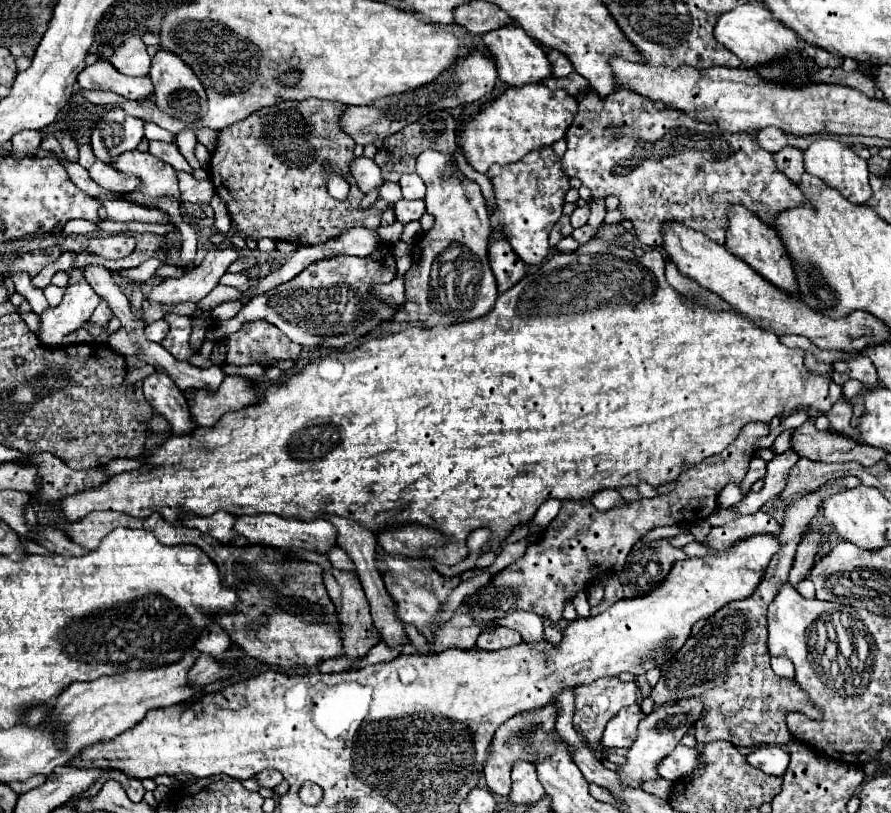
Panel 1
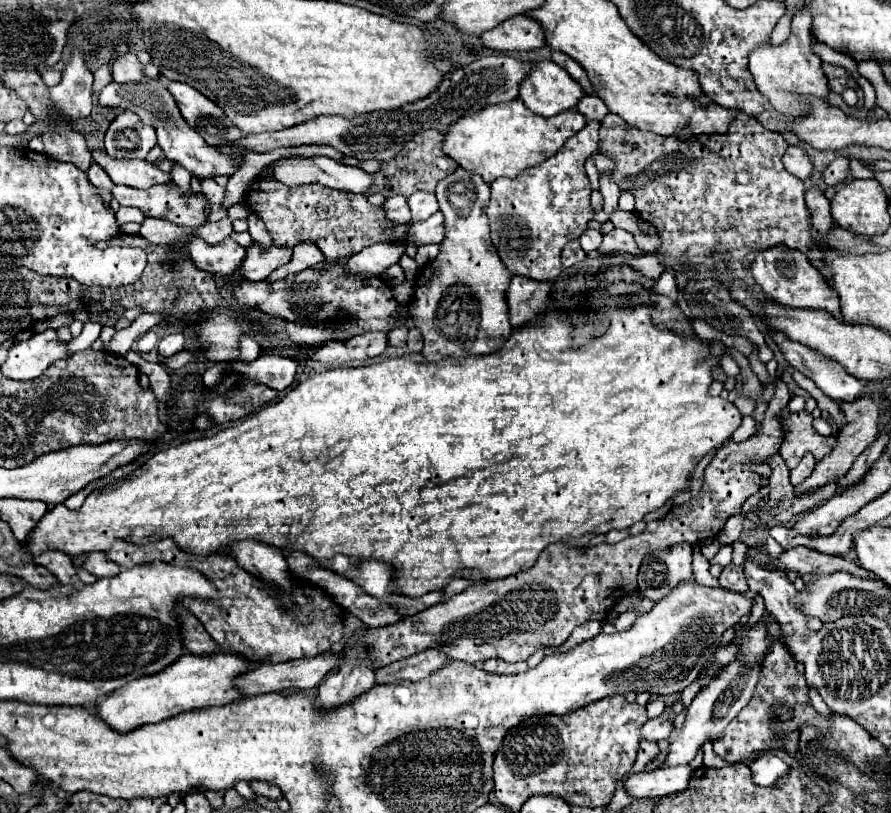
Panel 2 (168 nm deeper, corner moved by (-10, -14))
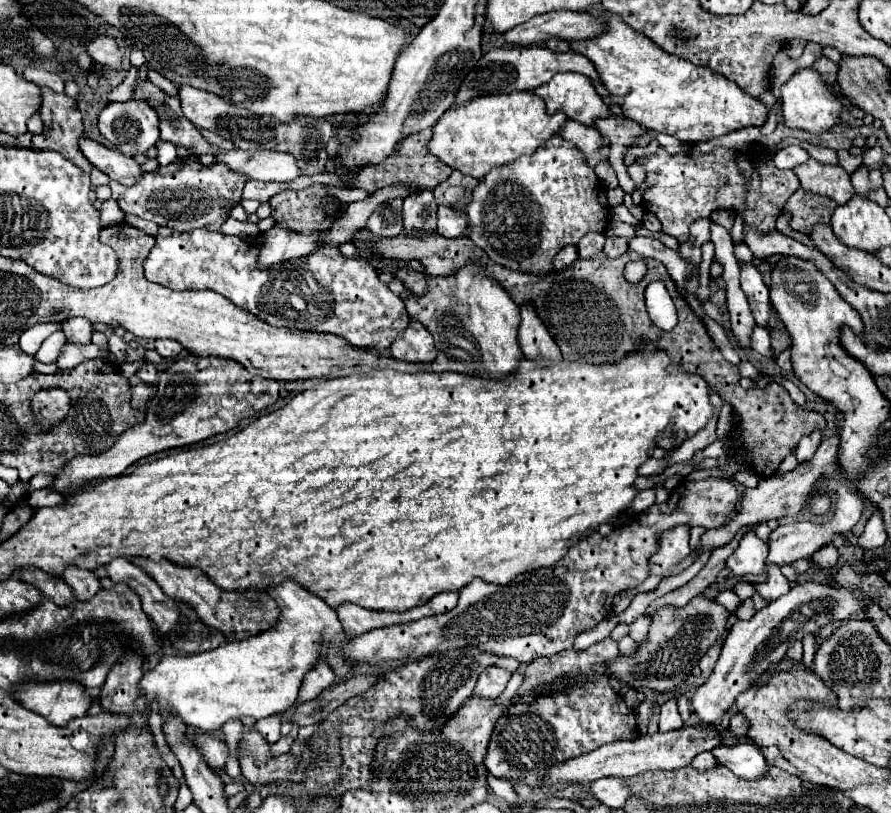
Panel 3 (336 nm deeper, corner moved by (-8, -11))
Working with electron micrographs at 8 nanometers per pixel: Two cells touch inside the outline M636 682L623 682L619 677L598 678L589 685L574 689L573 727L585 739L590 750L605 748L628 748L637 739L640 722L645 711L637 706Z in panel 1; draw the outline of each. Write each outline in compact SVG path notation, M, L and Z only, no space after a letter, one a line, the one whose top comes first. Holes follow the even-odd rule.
M619 677L598 678L589 685L578 686L574 689L573 727L585 739L590 750L602 748L602 739L607 724L622 708L636 704L638 696L636 682L623 682Z
M637 704L626 706L609 721L604 730L602 747L605 748L628 748L637 739L640 722L646 717Z

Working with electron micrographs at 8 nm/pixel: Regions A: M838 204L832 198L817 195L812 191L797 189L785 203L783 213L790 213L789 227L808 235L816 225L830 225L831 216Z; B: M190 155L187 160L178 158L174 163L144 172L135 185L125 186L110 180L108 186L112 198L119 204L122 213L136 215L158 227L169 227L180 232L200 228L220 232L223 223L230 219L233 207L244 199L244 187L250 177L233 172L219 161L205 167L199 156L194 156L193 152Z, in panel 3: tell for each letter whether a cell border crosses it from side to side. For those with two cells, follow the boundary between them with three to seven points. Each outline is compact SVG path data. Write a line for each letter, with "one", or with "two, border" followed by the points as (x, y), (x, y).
A: one
B: one

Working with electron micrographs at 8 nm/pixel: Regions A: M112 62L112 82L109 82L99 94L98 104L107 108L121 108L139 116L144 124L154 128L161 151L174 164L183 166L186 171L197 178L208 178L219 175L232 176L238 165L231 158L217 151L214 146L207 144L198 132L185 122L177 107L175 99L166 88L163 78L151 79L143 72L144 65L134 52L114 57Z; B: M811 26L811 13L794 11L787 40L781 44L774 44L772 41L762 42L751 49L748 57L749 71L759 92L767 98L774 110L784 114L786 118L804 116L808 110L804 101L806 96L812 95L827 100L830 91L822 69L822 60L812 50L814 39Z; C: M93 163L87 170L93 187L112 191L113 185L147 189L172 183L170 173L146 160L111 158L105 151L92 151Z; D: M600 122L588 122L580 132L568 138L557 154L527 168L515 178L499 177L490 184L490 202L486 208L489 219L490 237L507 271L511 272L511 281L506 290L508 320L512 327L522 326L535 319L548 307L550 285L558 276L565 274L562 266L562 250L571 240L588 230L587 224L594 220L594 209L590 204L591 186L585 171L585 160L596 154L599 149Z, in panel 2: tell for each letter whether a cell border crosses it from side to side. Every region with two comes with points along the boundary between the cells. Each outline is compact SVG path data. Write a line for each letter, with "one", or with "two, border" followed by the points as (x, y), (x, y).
A: two, border (145, 77), (139, 81), (124, 83), (113, 81)
B: one
C: two, border (94, 162), (104, 170), (114, 184)
D: two, border (512, 275), (525, 275), (533, 279), (544, 280), (550, 284)

